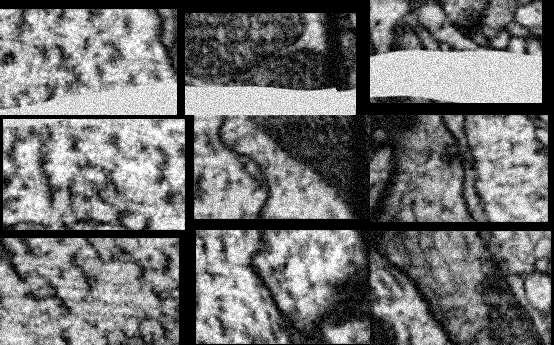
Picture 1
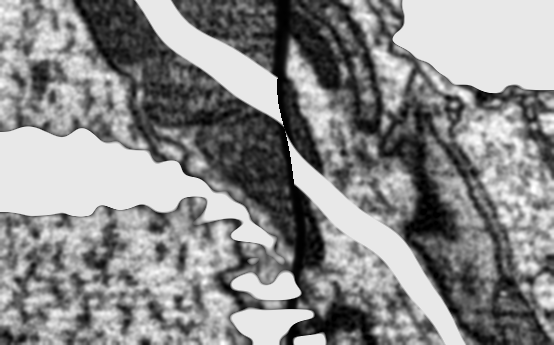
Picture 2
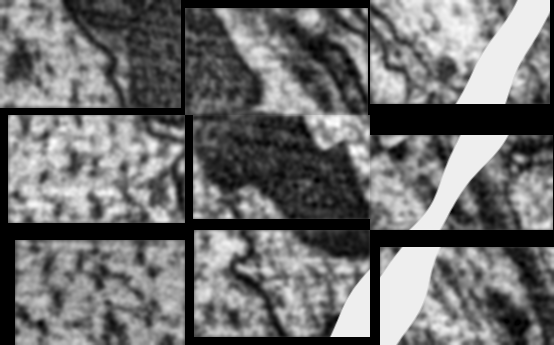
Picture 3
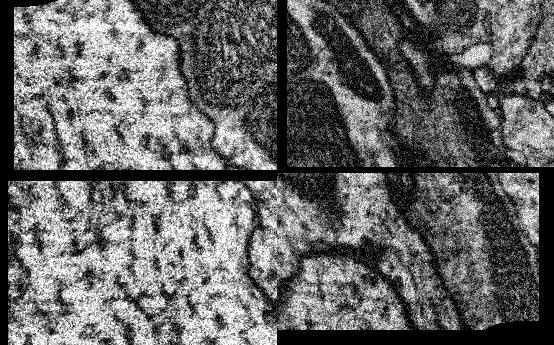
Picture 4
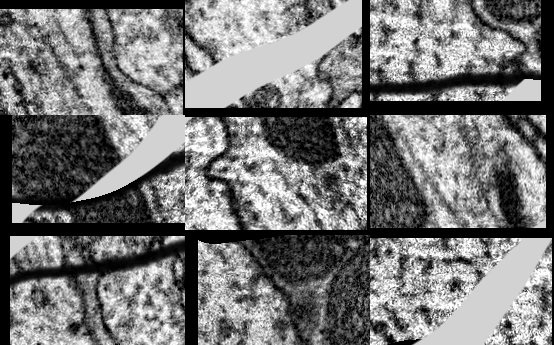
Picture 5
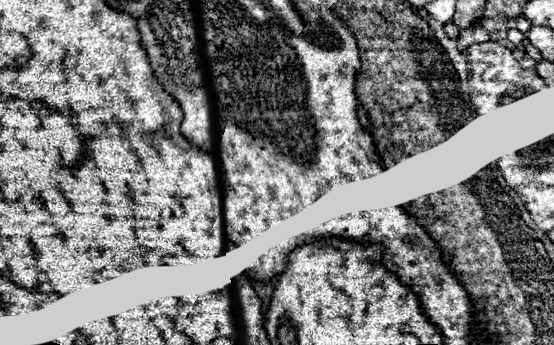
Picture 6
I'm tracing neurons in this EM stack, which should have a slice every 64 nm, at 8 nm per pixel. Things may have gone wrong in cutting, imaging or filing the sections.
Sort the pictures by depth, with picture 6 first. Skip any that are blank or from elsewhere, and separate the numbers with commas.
6, 4, 1, 2, 3, 5

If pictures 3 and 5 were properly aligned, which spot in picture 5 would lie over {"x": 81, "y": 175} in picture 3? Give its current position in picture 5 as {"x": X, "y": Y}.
{"x": 423, "y": 59}

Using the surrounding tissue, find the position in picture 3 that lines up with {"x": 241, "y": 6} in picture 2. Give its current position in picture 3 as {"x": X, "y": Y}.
{"x": 204, "y": 44}

